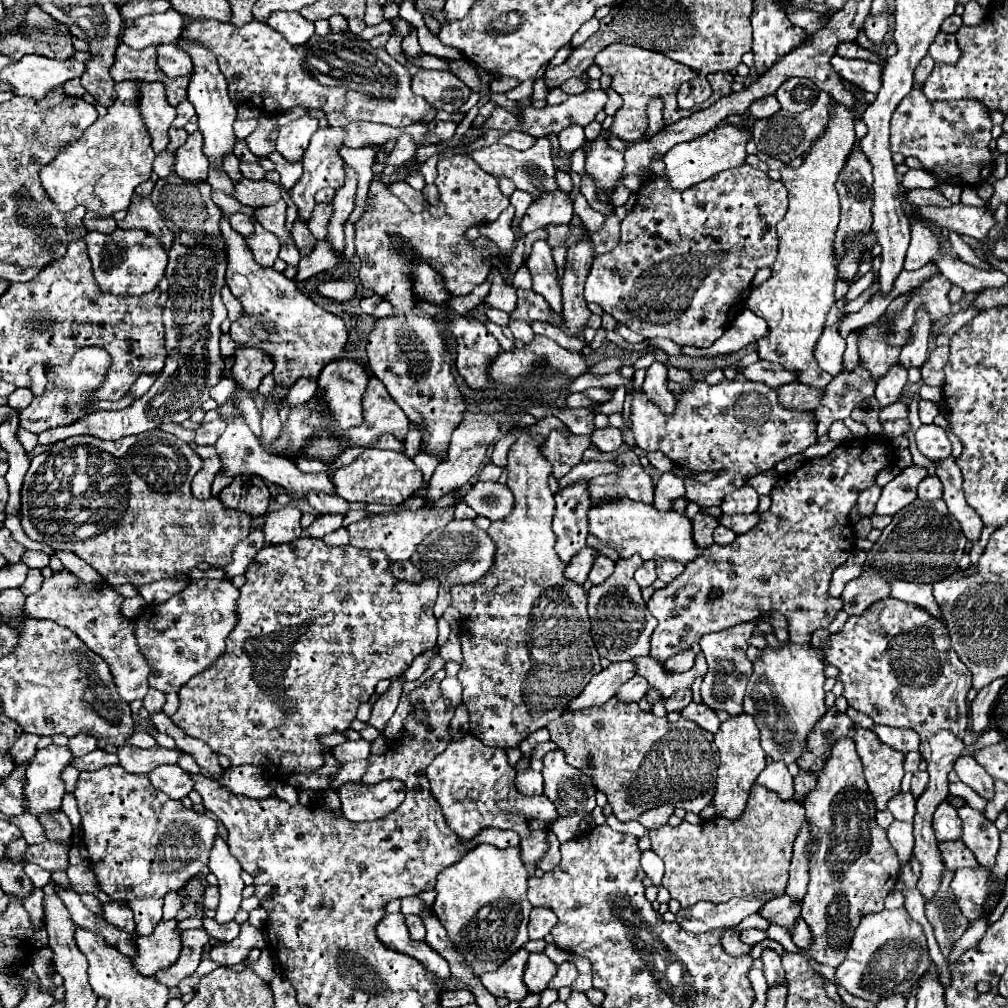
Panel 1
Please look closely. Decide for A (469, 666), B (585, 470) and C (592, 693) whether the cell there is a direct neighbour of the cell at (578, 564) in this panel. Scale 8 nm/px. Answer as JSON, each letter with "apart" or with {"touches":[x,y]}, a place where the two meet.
{"A":{"touches":[570,579]},"B":"apart","C":"apart"}

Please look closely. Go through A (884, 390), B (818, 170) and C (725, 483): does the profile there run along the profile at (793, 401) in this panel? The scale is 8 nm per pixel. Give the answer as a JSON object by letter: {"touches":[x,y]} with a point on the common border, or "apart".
{"A":"apart","B":{"touches":[808,386]},"C":{"touches":[789,408]}}

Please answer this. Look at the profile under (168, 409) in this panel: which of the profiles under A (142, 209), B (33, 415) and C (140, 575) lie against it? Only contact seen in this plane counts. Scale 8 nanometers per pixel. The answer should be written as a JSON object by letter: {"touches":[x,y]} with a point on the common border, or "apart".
{"A":{"touches":[171,243]},"B":{"touches":[63,425]},"C":{"touches":[105,439]}}

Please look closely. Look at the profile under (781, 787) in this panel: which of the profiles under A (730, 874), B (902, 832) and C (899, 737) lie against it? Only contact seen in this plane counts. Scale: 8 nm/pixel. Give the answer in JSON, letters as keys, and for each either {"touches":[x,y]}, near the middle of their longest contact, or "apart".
{"A":{"touches":[774,791]},"B":"apart","C":"apart"}

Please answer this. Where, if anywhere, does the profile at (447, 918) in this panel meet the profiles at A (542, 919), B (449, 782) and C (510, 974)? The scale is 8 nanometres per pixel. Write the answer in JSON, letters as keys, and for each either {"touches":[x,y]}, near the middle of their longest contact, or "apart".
{"A":{"touches":[527,924]},"B":{"touches":[521,857]},"C":{"touches":[501,964]}}

